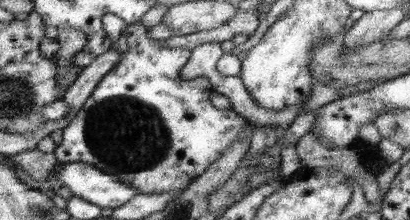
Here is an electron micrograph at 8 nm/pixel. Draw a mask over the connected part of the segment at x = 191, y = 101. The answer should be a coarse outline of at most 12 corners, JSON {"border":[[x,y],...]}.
{"border":[[127,24],[53,154],[180,190],[252,126]]}

